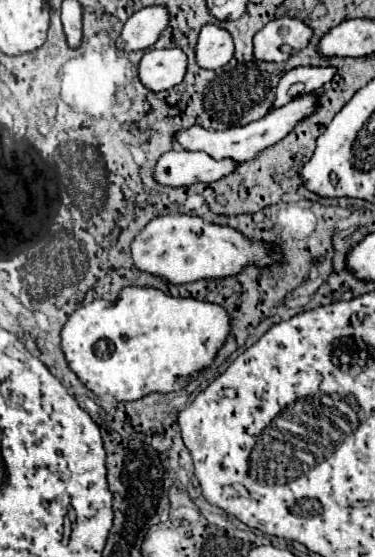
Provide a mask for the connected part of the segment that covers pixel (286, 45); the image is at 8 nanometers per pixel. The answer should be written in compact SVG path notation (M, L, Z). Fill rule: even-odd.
M279 18L271 20L253 38L253 56L263 62L285 62L309 44L311 28L301 20Z

